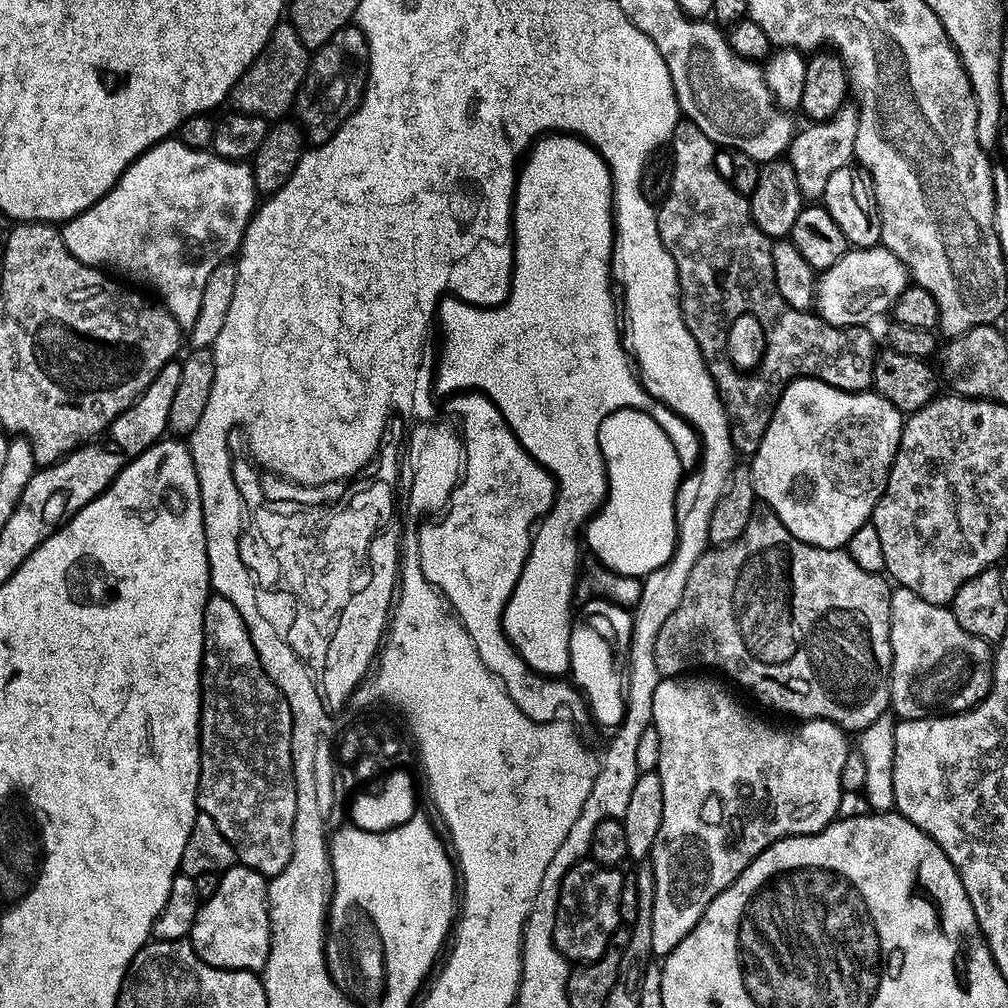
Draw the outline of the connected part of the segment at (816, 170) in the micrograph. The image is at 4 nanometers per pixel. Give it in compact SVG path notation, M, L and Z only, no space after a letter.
M845 104L826 121L817 121L808 128L793 135L786 149L786 158L798 178L801 195L808 200L823 197L826 184L831 174L847 167L855 157L854 139L857 138L857 114L859 109L852 104Z

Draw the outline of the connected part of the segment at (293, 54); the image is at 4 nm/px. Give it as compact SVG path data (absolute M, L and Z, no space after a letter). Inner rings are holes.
M281 22L274 26L266 46L250 62L250 66L238 78L238 82L232 87L230 104L237 113L260 116L267 122L276 122L293 111L296 95L304 81L304 75L308 69L310 49L304 45L302 38L294 30L290 22Z

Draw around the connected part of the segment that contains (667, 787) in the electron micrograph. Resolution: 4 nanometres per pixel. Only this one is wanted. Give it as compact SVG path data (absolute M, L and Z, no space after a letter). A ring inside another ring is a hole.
M688 674L679 676L670 676L661 678L658 686L654 690L654 702L652 703L652 723L651 725L657 730L657 738L660 743L658 750L658 760L655 771L659 772L662 778L662 826L658 826L658 838L654 838L654 846L650 853L650 861L653 866L654 876L654 902L653 902L653 957L663 958L671 954L678 946L678 942L682 942L682 938L686 938L686 934L690 934L694 930L694 926L702 918L702 914L706 910L706 906L710 906L710 902L714 902L714 898L718 894L722 894L722 890L726 890L726 886L730 886L730 882L734 882L738 878L738 874L742 874L742 870L746 870L746 866L750 866L750 862L758 854L762 854L762 850L766 850L774 842L783 840L785 836L813 836L815 832L821 832L828 824L837 819L839 810L839 798L842 791L842 770L846 763L846 758L850 751L848 745L849 737L843 728L838 727L834 722L829 720L805 720L797 723L797 728L775 728L772 724L767 724L764 720L759 720L752 712L747 712L722 685L716 680L691 680L693 677Z

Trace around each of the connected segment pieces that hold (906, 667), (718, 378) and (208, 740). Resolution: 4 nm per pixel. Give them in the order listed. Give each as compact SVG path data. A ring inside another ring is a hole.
M892 588L890 646L892 673L888 698L891 711L900 720L966 712L992 689L994 652L989 641L962 630L951 607L926 602L909 588Z
M768 272L768 280L752 280L752 284L744 284L742 312L736 312L736 308L732 308L732 320L724 320L724 316L720 316L720 320L712 320L712 324L708 324L708 320L690 320L690 327L693 336L707 349L710 356L712 351L709 368L720 392L725 413L733 424L732 435L735 435L730 442L739 455L756 454L781 394L790 381L797 378L817 379L842 389L843 392L865 392L872 385L876 357L874 338L870 332L872 330L865 325L852 325L848 329L842 329L821 320L819 315L811 311L794 310L786 298L778 294L774 272ZM748 288L752 288L752 300L748 300ZM760 304L764 304L764 312L760 312ZM742 315L758 318L765 334L764 356L758 360L751 374L739 371L728 357L727 339L730 338L730 328Z
M224 610L224 613L209 611L204 618L204 634L206 640L206 655L204 663L200 669L200 785L196 791L196 802L199 811L210 814L214 822L224 832L225 838L230 842L230 846L236 852L236 859L245 868L252 868L255 872L260 872L264 877L271 878L282 874L287 863L292 857L292 831L294 830L295 818L295 778L292 769L291 758L291 734L292 715L290 706L286 698L274 686L274 682L262 670L262 662L258 658L258 650L254 650L254 642L248 636L246 626L239 618L234 619L233 613Z

